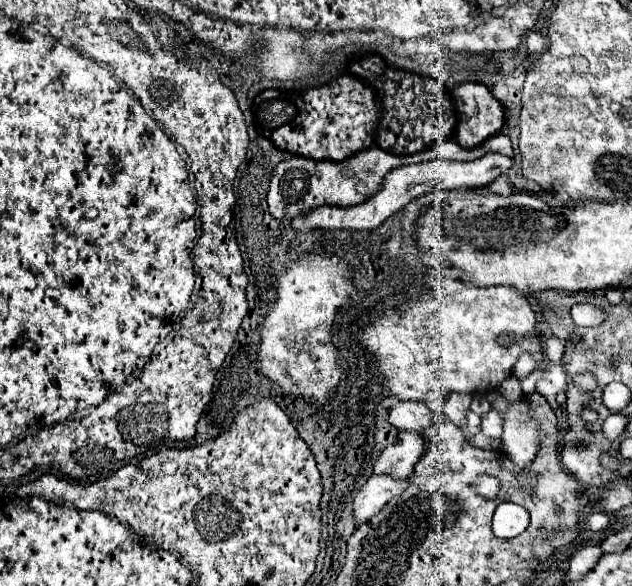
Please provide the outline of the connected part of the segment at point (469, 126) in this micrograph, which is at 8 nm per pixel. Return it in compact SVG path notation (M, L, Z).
M459 84L453 88L453 100L455 100L455 116L459 114L459 120L455 124L455 142L459 142L463 148L475 148L475 144L481 144L485 138L497 134L503 126L503 108L493 98L493 94L483 84Z

